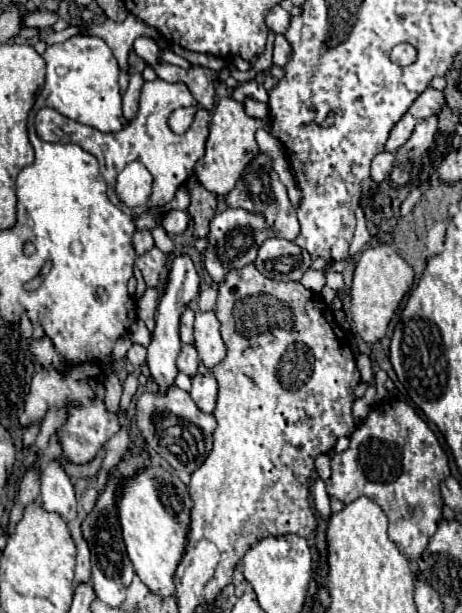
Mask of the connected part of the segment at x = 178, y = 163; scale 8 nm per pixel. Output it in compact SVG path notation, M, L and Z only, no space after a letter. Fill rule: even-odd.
M155 78L155 80L143 84L137 116L133 120L129 120L123 126L123 130L119 130L119 132L101 132L97 128L79 124L75 120L65 118L63 114L59 114L53 108L43 108L37 112L35 128L37 128L37 136L45 142L73 142L73 144L81 146L83 150L87 150L89 154L93 154L97 158L97 162L101 166L101 174L109 186L109 200L117 208L121 208L125 214L139 216L149 210L161 210L165 204L169 204L173 200L175 192L179 190L179 186L185 184L185 180L193 174L199 156L203 156L205 140L209 134L209 118L211 118L207 110L197 110L193 124L181 136L173 134L167 124L167 118L171 116L171 112L175 108L187 108L187 106L195 106L195 104L197 102L193 102L193 96L189 94L189 88L183 82L171 84L161 78ZM127 160L141 162L153 176L153 192L149 196L149 202L139 208L125 206L115 194L115 178L127 166Z

